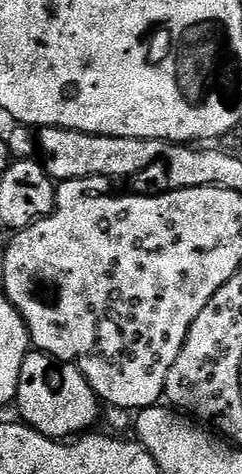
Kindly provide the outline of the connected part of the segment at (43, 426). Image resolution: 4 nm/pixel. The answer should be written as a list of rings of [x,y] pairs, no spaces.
[[[31,350],[20,366],[16,409],[23,421],[40,434],[65,441],[89,433],[98,420],[100,401],[77,364],[63,364],[46,352]]]

